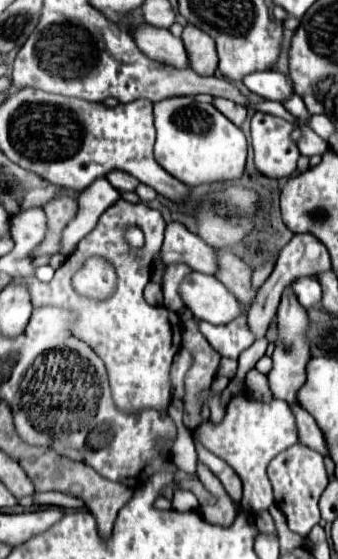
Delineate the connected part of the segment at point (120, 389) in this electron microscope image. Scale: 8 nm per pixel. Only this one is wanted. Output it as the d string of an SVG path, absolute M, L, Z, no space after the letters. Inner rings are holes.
M118 200L100 216L98 226L78 242L78 248L56 270L56 276L52 278L52 282L42 284L38 280L30 280L28 284L34 306L54 304L54 306L62 306L78 312L78 322L72 328L72 332L80 340L88 342L88 346L94 346L94 350L100 354L100 358L108 368L110 388L112 388L116 406L132 414L144 408L156 408L160 412L168 408L170 366L182 342L179 314L171 311L170 318L168 308L164 306L154 308L142 296L142 290L150 280L150 266L162 246L164 226L166 222L162 214L158 210L148 208L144 202L130 204L126 200ZM128 226L138 226L144 232L146 242L142 248L134 248L126 242L124 230ZM90 256L108 258L108 262L112 262L116 268L118 288L108 302L88 302L88 298L78 296L70 286L74 272ZM172 338L174 338L174 344L172 344Z

